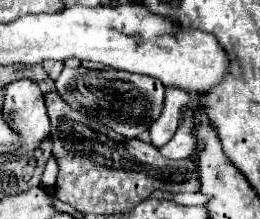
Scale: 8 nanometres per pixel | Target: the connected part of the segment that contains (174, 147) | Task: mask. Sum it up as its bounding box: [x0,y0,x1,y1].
[159,106,203,160]

